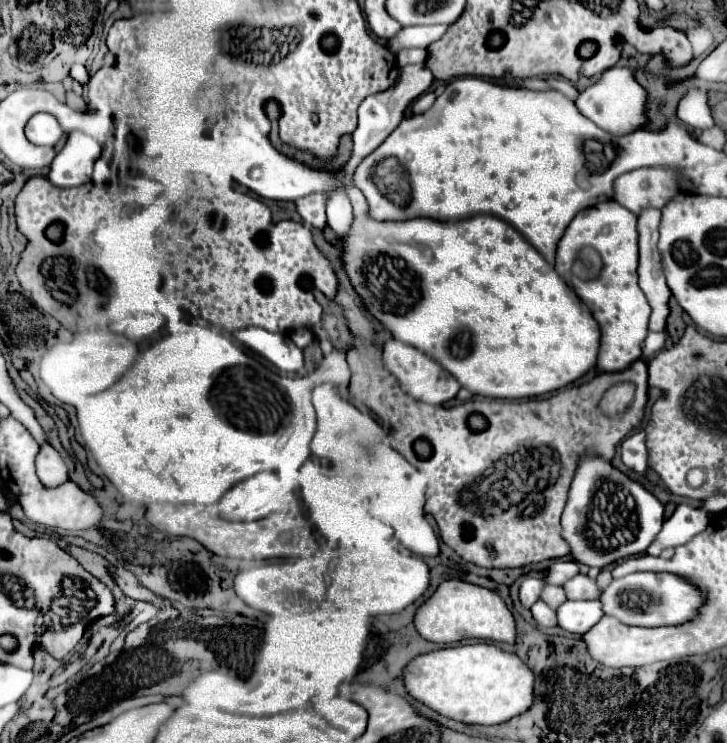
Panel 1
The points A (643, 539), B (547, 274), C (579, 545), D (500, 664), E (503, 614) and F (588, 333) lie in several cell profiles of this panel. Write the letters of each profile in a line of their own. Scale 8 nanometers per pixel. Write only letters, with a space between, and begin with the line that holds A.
A C
B F
D
E

